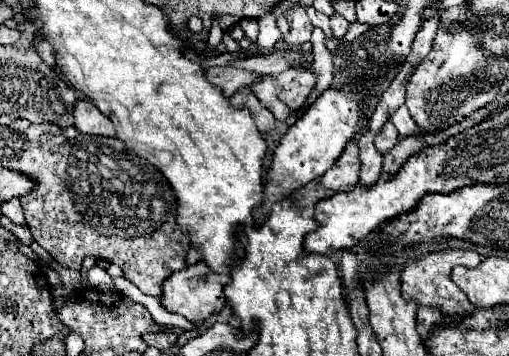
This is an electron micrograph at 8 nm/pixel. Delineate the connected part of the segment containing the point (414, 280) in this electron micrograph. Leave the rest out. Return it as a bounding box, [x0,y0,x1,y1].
[402,250,478,318]

